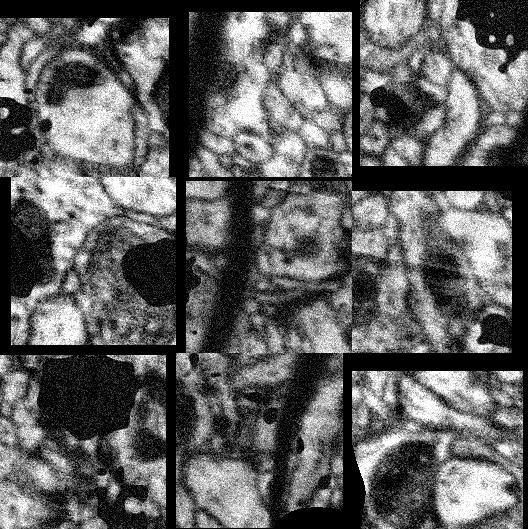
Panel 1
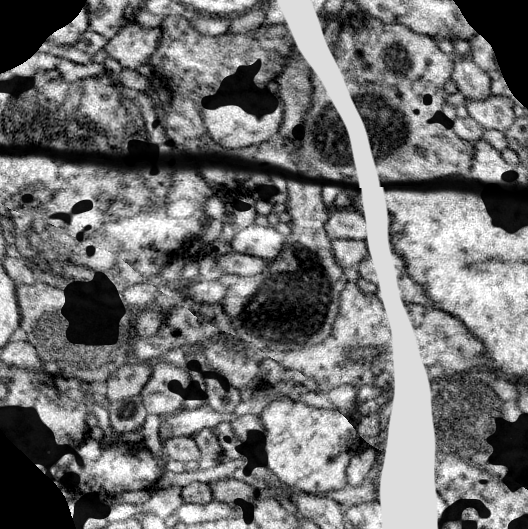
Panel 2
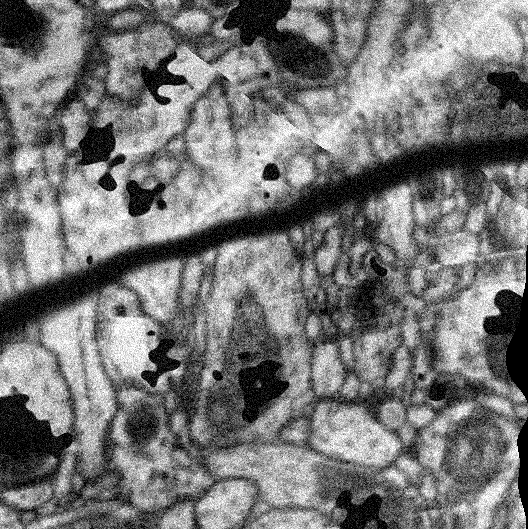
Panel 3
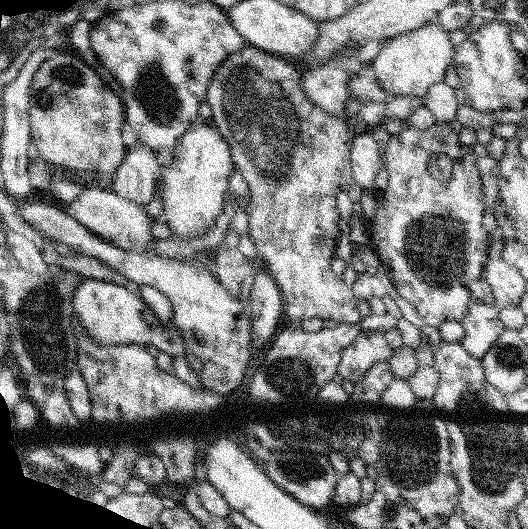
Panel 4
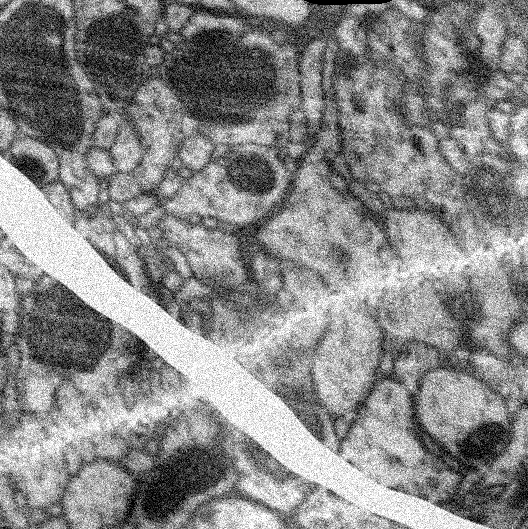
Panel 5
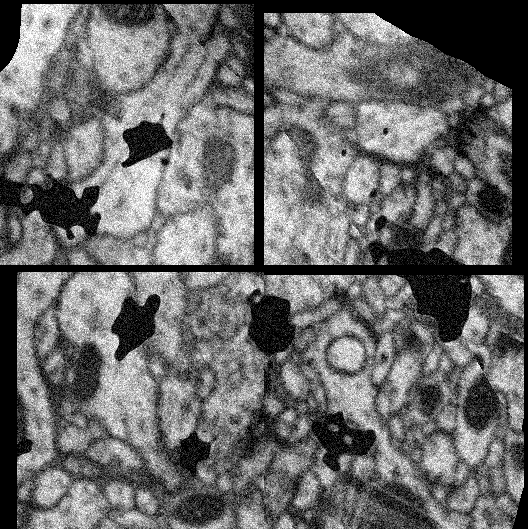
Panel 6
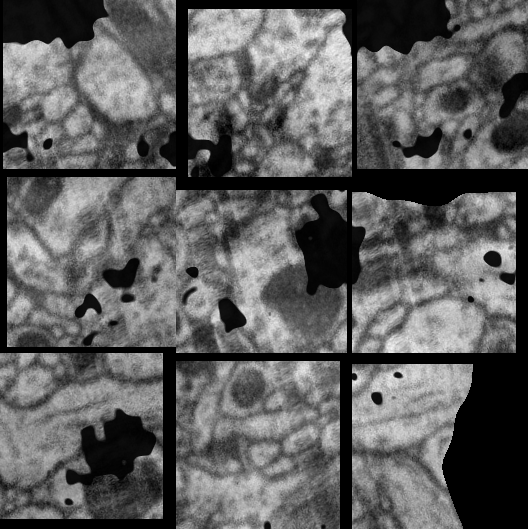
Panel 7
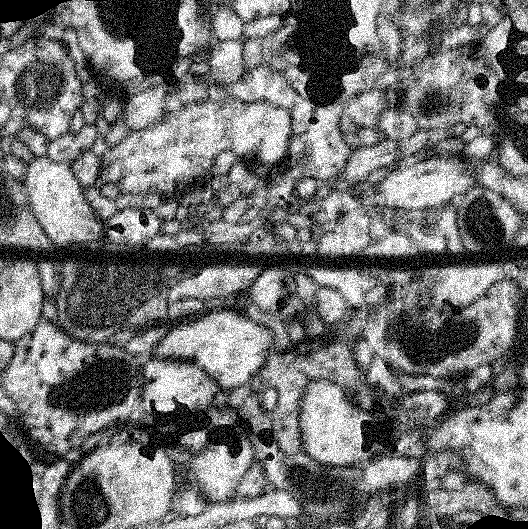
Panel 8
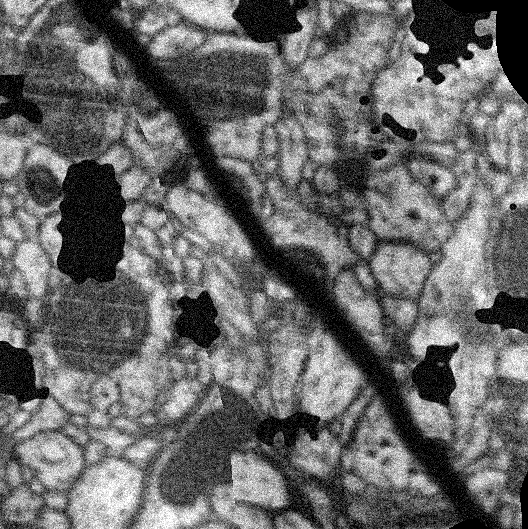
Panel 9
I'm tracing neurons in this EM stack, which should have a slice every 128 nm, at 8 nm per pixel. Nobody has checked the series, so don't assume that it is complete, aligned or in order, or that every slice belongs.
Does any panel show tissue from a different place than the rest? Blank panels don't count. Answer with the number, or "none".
2

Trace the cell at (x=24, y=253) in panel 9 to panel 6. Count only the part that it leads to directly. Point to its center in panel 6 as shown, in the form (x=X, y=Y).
(x=472, y=325)

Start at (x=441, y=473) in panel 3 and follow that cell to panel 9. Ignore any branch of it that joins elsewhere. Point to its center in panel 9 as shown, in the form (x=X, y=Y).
(x=58, y=462)

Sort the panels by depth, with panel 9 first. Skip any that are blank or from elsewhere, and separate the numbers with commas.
9, 5, 4, 1, 8, 3, 6, 7

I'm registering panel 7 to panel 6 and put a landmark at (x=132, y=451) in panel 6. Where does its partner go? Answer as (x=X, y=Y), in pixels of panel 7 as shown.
(x=39, y=267)

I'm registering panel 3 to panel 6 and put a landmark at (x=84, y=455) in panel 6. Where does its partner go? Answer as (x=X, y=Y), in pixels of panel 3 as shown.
(x=128, y=33)

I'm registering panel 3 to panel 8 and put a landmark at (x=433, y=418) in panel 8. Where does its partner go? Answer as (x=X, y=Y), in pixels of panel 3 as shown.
(x=62, y=118)

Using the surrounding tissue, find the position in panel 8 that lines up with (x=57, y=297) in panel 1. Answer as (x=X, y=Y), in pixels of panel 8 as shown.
(x=139, y=353)

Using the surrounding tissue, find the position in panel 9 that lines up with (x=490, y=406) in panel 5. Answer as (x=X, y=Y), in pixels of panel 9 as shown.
(x=447, y=422)

